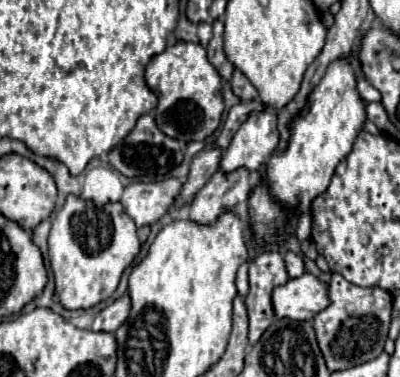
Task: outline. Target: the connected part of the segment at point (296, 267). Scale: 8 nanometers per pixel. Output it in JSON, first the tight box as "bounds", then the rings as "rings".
{"bounds":[284,251,304,279],"rings":[[[288,251],[288,253],[286,253],[286,257],[284,257],[284,261],[286,261],[288,275],[290,275],[292,279],[296,279],[296,277],[300,277],[300,275],[304,273],[304,261],[302,261],[302,257],[298,257],[296,253]]]}

